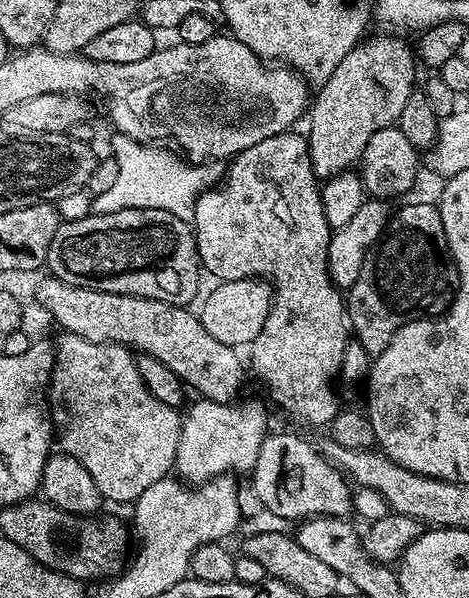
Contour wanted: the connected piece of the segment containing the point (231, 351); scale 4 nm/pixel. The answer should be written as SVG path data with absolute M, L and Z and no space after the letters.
M51 274L45 275L45 280L41 282L36 288L36 300L45 308L46 311L52 315L52 320L56 324L61 324L61 329L64 332L70 334L78 334L78 338L86 338L90 342L102 342L103 344L122 344L129 350L135 350L137 353L144 353L146 355L152 355L154 358L162 362L163 365L168 366L170 370L177 375L178 379L182 380L189 389L192 388L197 393L197 397L213 400L219 404L231 404L237 399L236 396L240 392L240 360L237 349L226 346L222 342L218 342L218 338L214 338L206 331L206 326L202 326L199 315L188 313L187 307L179 304L167 304L166 302L158 302L157 300L151 300L150 298L138 298L137 296L131 296L130 294L110 294L109 292L103 292L102 290L90 290L89 288L83 288L82 286L70 286L70 282L62 282L58 277Z

